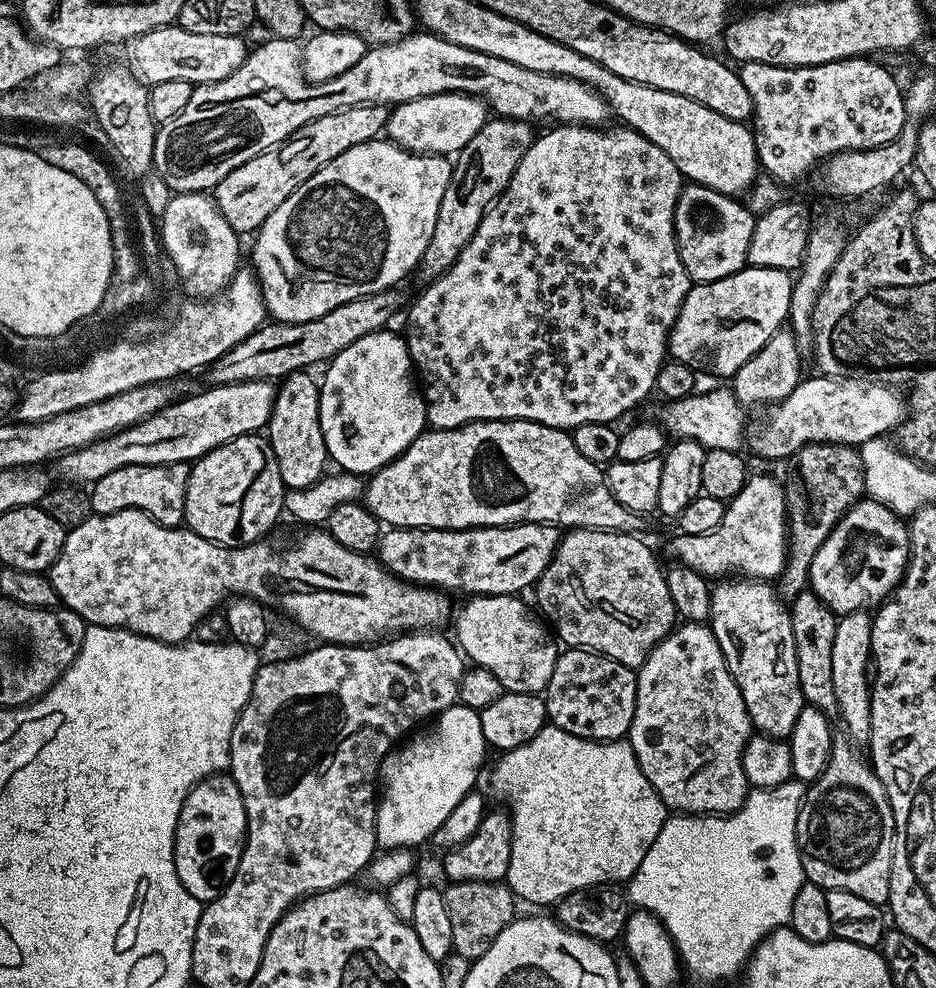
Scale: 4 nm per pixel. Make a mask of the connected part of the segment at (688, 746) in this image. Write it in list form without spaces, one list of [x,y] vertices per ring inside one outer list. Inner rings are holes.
[[[684,622],[672,629],[672,633],[646,658],[646,662],[636,672],[637,680],[637,700],[636,709],[634,710],[633,722],[629,727],[626,739],[632,745],[634,754],[638,758],[638,766],[642,774],[654,786],[654,790],[660,795],[665,809],[671,810],[676,814],[731,814],[736,809],[744,805],[744,799],[748,797],[750,785],[746,774],[742,770],[742,754],[744,753],[744,744],[749,736],[753,735],[752,719],[748,716],[746,702],[726,666],[726,658],[718,646],[718,638],[714,638],[711,627],[704,622]]]

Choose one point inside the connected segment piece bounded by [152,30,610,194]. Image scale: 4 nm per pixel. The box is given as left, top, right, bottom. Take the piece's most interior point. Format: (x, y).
(268, 98)

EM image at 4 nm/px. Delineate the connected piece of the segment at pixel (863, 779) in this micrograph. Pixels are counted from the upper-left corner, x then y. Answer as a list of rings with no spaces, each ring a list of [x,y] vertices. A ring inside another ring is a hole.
[[[837,735],[833,739],[826,770],[807,785],[804,801],[800,804],[796,841],[807,883],[825,890],[846,890],[850,894],[858,894],[858,898],[866,898],[866,902],[884,906],[890,894],[890,870],[896,841],[894,810],[876,771],[865,753],[863,756],[859,751],[863,752],[847,735]]]

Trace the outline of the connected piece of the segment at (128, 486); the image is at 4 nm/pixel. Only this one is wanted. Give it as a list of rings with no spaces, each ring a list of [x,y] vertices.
[[[131,464],[125,468],[106,474],[106,478],[97,480],[91,485],[92,511],[95,515],[105,516],[118,510],[137,508],[152,516],[162,526],[178,528],[185,523],[187,483],[176,480],[171,467],[153,466],[151,464]]]

